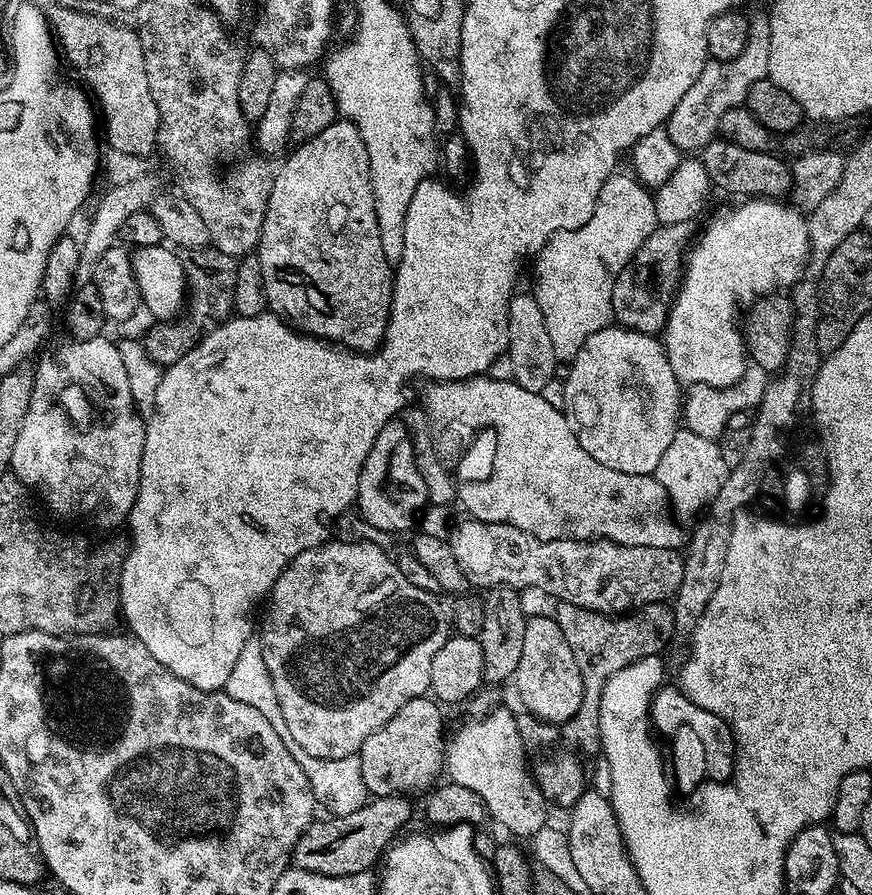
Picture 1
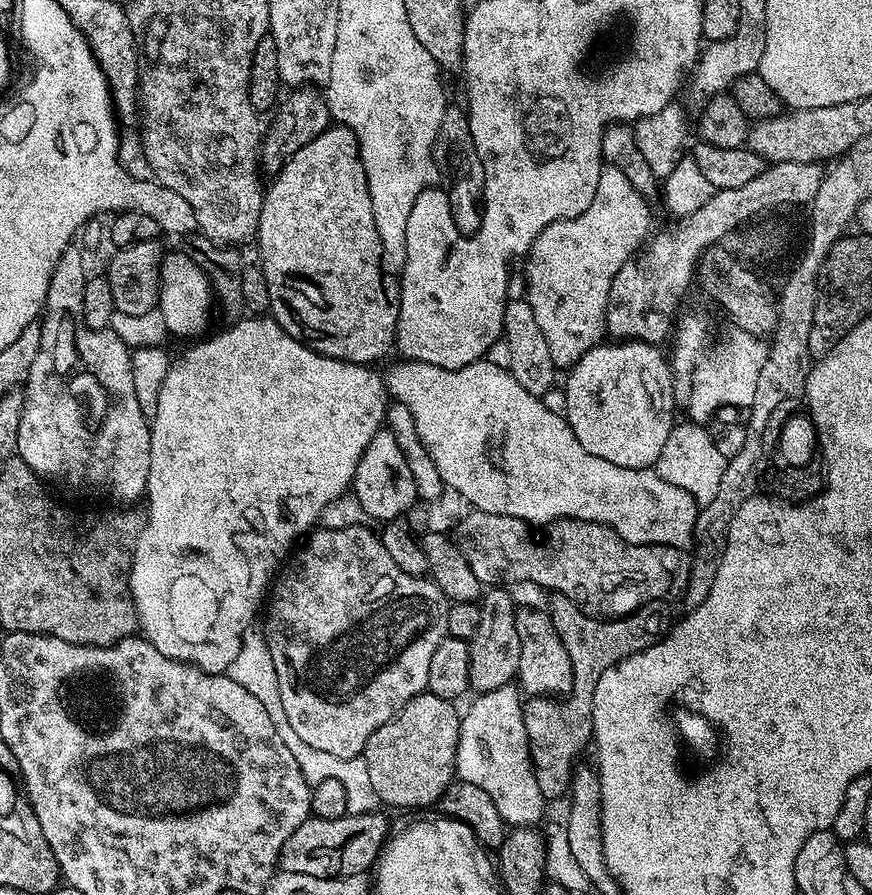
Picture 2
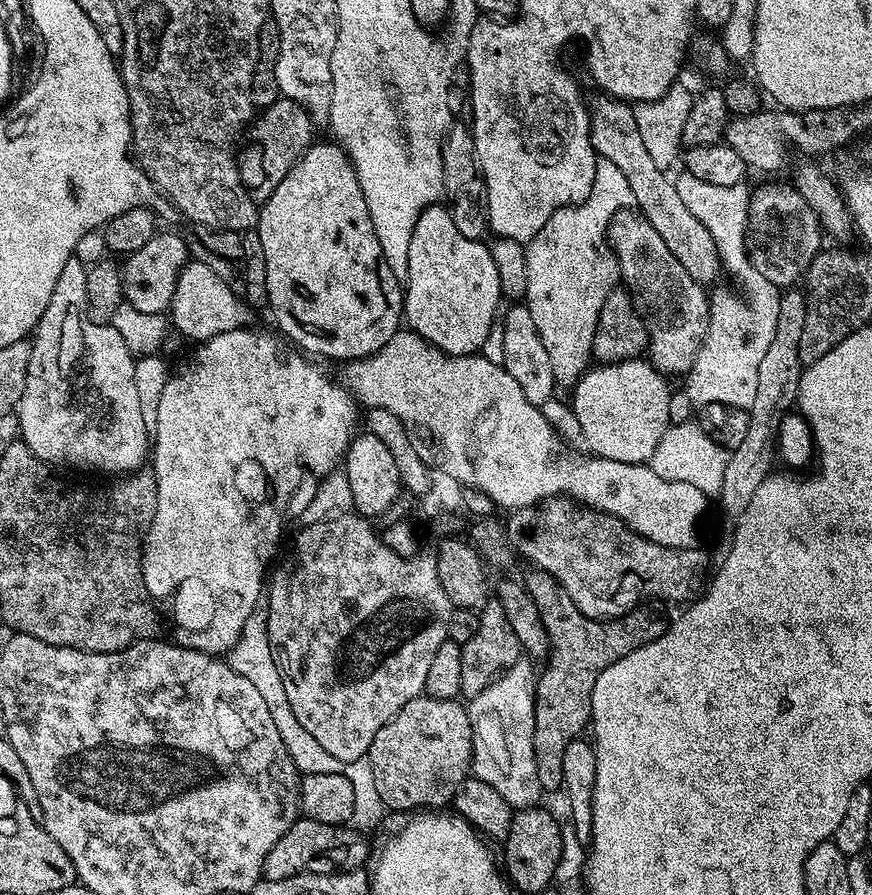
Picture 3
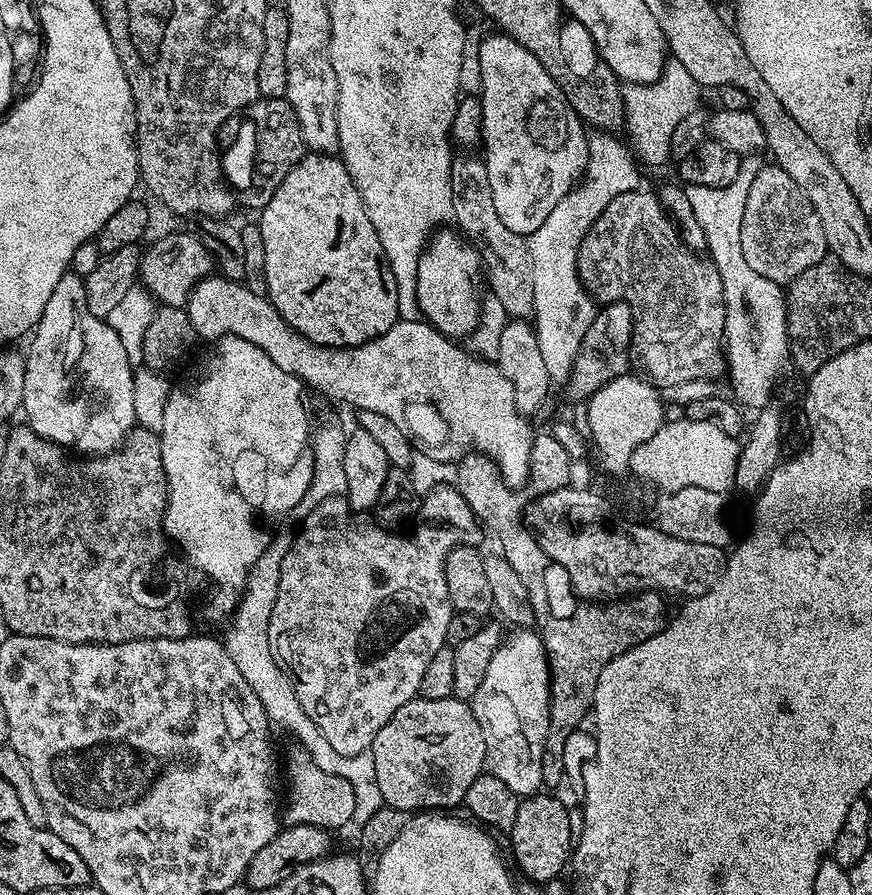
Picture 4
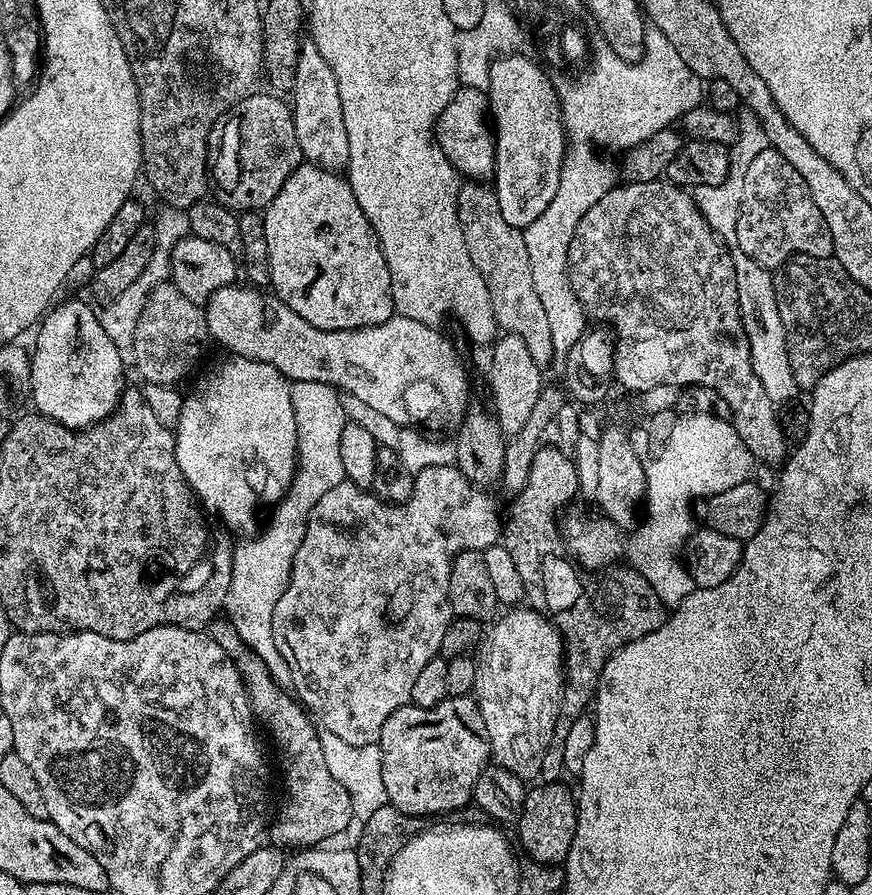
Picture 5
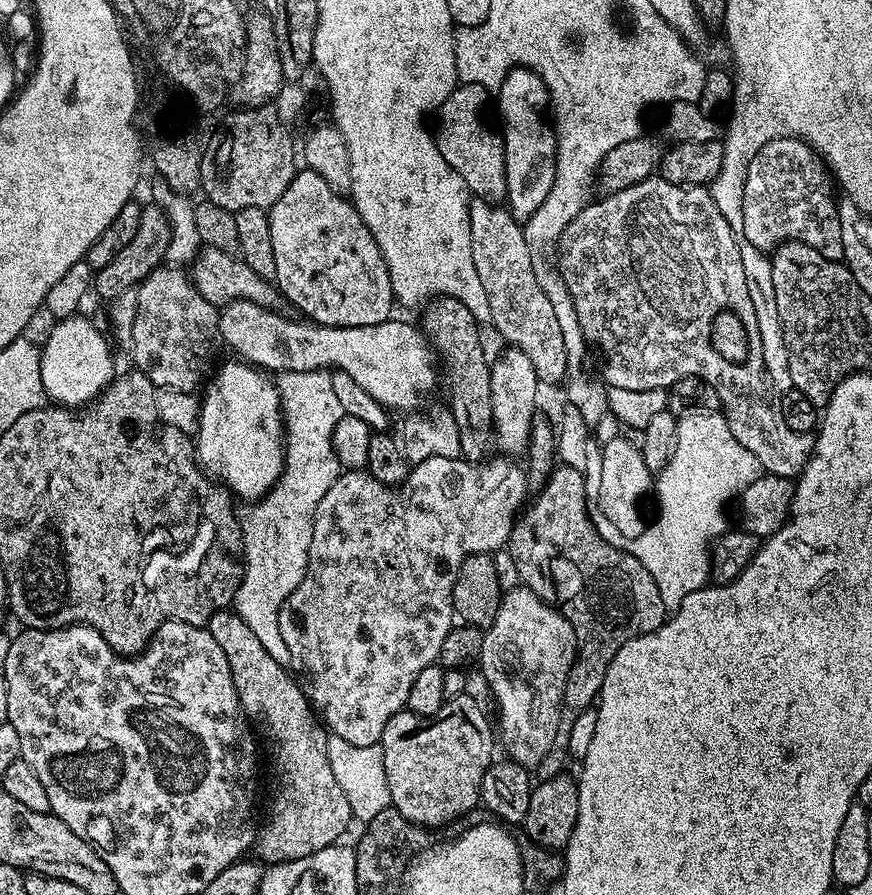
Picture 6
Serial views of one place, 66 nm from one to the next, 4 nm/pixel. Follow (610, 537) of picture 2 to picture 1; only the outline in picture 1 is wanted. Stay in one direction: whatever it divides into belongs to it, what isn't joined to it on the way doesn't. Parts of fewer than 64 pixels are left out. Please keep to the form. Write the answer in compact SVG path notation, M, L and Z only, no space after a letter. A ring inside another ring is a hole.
M464 518L460 525L451 529L447 542L454 552L454 558L458 560L458 566L462 568L462 574L468 579L469 585L475 586L477 589L487 590L489 588L514 588L517 590L525 590L524 588L537 588L540 592L545 592L548 596L556 596L557 601L573 603L579 608L585 608L591 612L602 612L605 614L627 614L635 609L642 607L644 604L658 604L661 602L671 601L675 596L678 586L682 586L682 574L684 573L684 558L677 549L674 548L651 548L650 546L622 546L615 544L609 540L539 540L530 534L526 534L522 530L518 530L509 524L491 524L490 522L482 522L481 520L473 520Z

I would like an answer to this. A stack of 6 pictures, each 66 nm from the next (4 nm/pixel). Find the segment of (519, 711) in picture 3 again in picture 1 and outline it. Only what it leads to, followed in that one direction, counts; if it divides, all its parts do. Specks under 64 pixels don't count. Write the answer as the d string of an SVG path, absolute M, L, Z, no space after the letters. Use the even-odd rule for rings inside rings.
M497 706L476 718L453 740L451 737L446 748L446 776L451 783L466 786L466 790L474 790L474 794L478 794L478 798L482 798L488 807L489 817L516 836L532 838L549 823L550 805L528 767L516 716L508 713L503 706Z

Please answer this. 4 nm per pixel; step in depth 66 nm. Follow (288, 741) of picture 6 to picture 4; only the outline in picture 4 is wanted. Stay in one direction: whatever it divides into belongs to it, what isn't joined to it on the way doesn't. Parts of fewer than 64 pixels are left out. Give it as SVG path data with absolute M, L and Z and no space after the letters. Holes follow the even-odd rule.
M293 746L288 752L288 776L286 772L286 784L288 780L288 796L286 792L286 820L289 825L305 824L306 826L318 826L325 830L332 828L344 828L352 820L356 812L358 797L346 782L346 778L338 778L326 774L306 749Z

